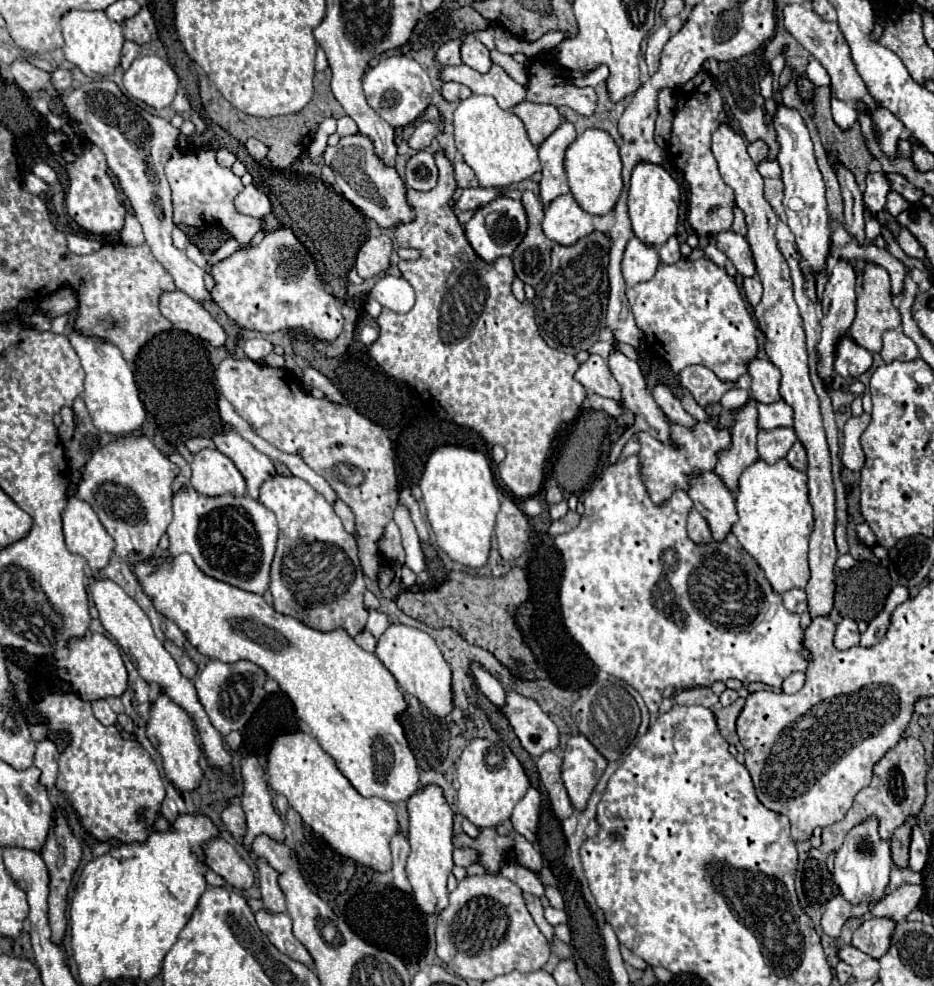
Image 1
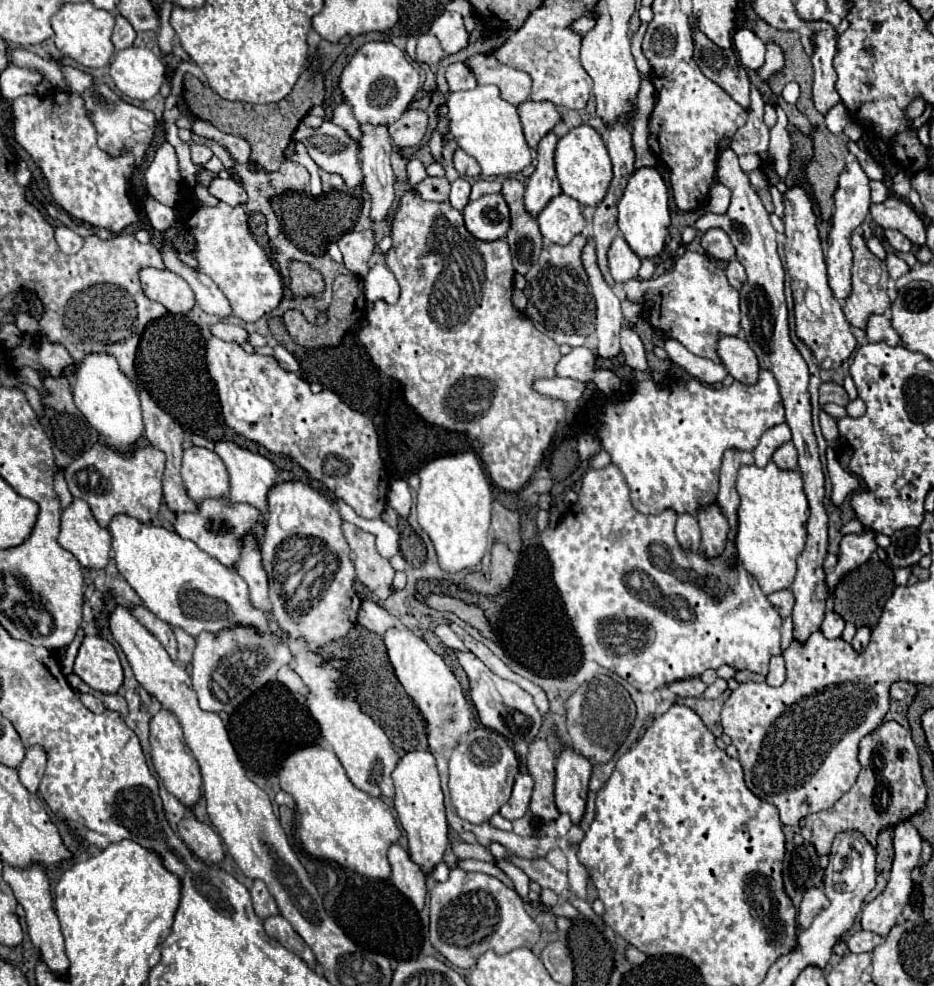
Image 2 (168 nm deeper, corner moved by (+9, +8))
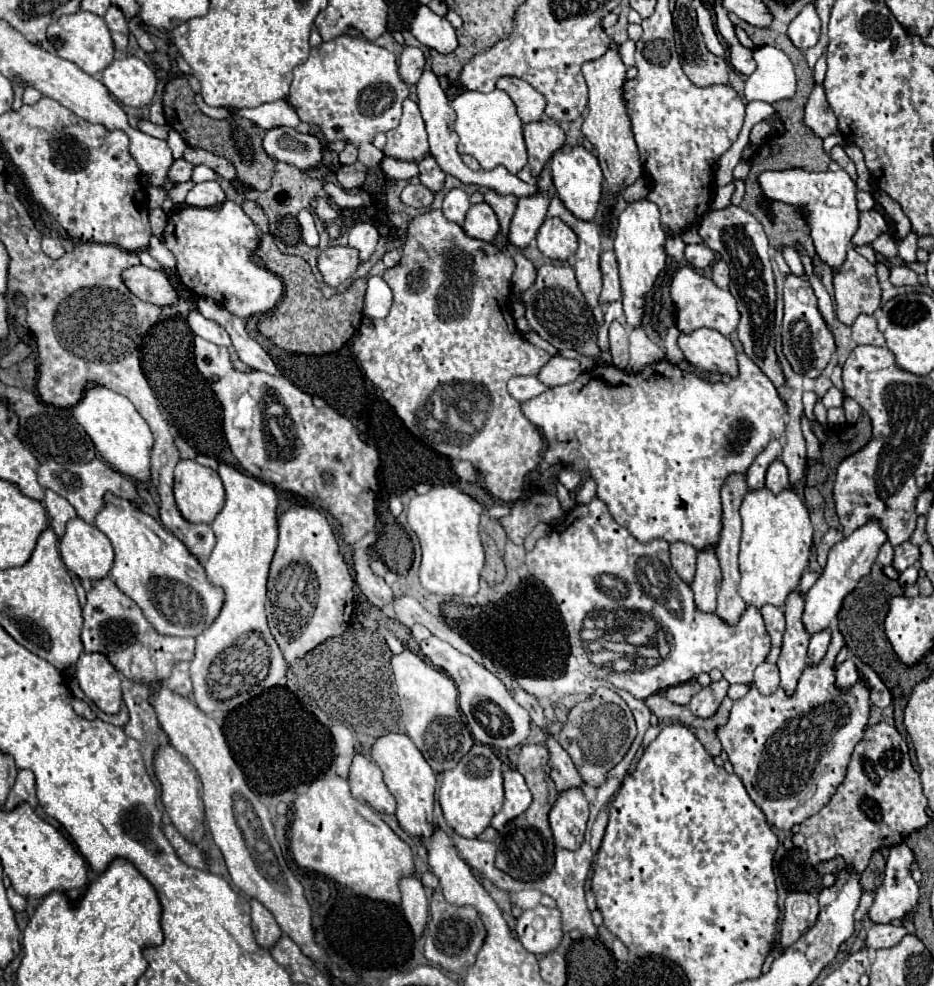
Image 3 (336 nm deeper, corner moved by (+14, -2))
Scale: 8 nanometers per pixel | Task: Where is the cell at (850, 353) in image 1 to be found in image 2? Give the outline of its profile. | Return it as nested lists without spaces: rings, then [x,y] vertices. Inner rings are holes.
[[[789,188],[783,196],[785,204],[785,258],[787,258],[787,272],[791,278],[791,290],[795,300],[795,334],[797,338],[815,354],[821,368],[831,370],[837,368],[843,360],[851,356],[857,342],[851,334],[851,326],[845,320],[839,302],[835,300],[829,284],[827,284],[827,270],[821,250],[821,240],[817,234],[817,218],[813,212],[813,204],[809,194],[801,188]]]

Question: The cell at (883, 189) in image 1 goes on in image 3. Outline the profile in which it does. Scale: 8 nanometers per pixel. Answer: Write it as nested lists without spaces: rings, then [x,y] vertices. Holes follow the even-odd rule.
[[[784,170],[784,172],[762,172],[758,176],[762,192],[768,200],[780,200],[786,204],[802,206],[804,218],[810,224],[810,236],[816,246],[816,254],[834,272],[846,262],[846,250],[852,236],[858,230],[858,208],[856,208],[856,182],[846,170],[838,172],[806,172],[806,170]]]

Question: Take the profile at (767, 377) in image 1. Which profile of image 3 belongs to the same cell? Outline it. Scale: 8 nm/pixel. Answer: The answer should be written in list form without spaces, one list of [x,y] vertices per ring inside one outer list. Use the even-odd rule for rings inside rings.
[[[698,328],[692,334],[680,334],[678,346],[684,352],[686,360],[694,364],[700,372],[728,374],[730,378],[738,376],[738,360],[734,344],[710,328]]]

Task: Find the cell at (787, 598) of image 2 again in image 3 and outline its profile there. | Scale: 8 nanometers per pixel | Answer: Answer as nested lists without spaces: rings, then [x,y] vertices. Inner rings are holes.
[[[766,604],[764,608],[760,608],[760,612],[764,616],[766,630],[772,638],[772,646],[780,646],[782,644],[782,634],[784,634],[784,612],[782,612],[782,608]]]

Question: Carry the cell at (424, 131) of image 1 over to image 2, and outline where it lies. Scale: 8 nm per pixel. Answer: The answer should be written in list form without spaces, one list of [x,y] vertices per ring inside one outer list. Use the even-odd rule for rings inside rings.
[[[409,108],[403,112],[401,120],[389,126],[391,140],[397,148],[417,146],[427,132],[427,114],[419,108]]]

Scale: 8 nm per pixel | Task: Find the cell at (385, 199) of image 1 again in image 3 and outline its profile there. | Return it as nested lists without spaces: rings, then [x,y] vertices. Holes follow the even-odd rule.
[[[272,128],[264,136],[264,150],[286,164],[298,168],[322,166],[322,142],[312,134],[300,134],[294,128]]]

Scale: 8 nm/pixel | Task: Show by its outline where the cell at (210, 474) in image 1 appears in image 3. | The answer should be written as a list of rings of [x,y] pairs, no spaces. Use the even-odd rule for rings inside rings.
[[[180,460],[174,470],[174,498],[188,522],[212,524],[224,506],[224,488],[218,472],[196,460]]]

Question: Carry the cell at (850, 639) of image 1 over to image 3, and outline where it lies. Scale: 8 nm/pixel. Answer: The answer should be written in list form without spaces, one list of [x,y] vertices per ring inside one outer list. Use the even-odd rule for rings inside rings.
[[[820,630],[816,634],[812,634],[810,638],[810,646],[808,646],[808,662],[810,664],[816,664],[822,660],[822,656],[826,654],[828,650],[828,644],[830,644],[830,630]]]

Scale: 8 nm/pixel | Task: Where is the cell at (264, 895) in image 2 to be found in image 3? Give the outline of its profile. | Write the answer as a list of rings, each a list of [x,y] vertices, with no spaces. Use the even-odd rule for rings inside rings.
[[[250,900],[250,906],[252,906],[252,930],[256,936],[256,942],[264,948],[272,948],[274,942],[282,936],[280,926],[258,900]]]

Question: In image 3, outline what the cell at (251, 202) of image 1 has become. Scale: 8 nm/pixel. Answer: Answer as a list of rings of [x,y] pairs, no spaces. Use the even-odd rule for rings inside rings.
[[[200,182],[186,196],[186,204],[198,206],[198,208],[214,208],[214,206],[220,206],[224,200],[226,200],[226,194],[218,182]]]

